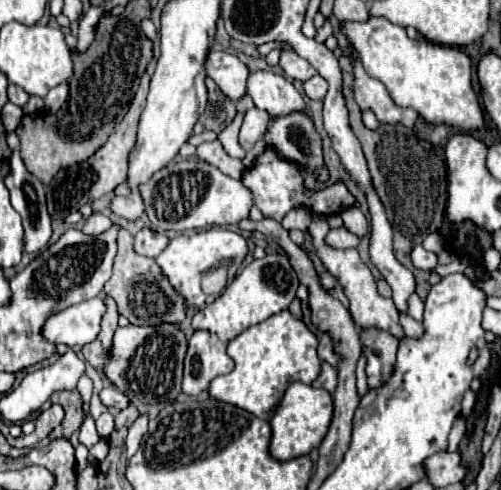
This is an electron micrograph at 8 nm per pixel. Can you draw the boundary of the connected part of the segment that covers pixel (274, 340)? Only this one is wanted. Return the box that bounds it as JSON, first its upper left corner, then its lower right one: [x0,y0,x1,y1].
[209,310,321,420]

